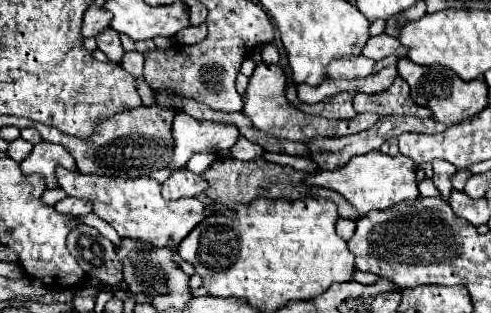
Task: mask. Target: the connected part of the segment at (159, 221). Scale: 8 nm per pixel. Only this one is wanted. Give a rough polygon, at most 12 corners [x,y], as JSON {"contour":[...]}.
{"contour":[[59,167],[67,195],[123,239],[181,243],[213,213],[165,201],[151,177],[109,179]]}

